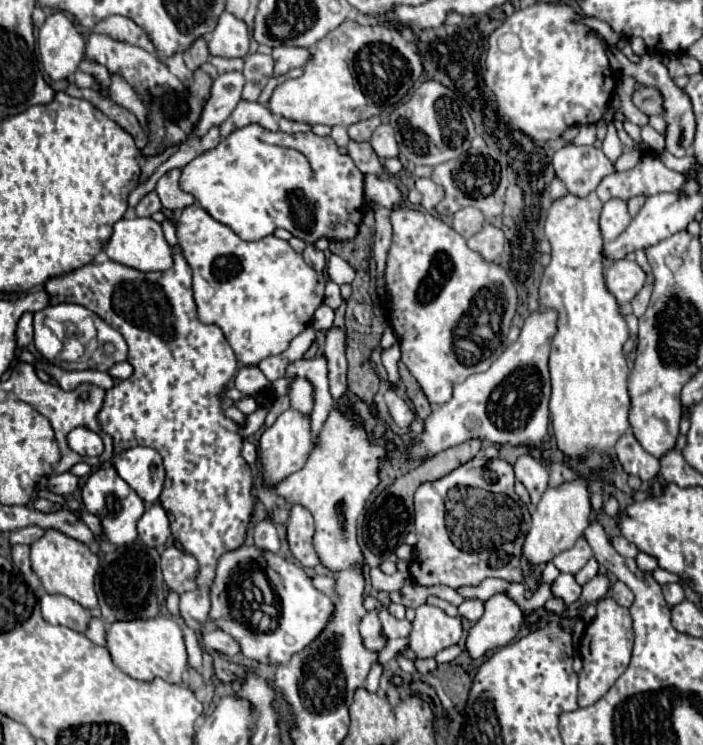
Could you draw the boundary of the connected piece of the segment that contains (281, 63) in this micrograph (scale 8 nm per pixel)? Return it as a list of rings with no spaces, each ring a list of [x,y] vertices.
[[[280,45],[272,51],[272,57],[276,61],[274,67],[274,75],[280,77],[284,73],[288,73],[294,67],[304,67],[310,59],[312,59],[312,49],[304,49],[304,47],[288,47],[288,45]]]

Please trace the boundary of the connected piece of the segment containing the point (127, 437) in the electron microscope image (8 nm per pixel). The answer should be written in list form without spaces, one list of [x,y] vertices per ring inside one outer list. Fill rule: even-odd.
[[[174,247],[174,265],[160,273],[142,273],[132,267],[120,265],[116,261],[106,261],[102,265],[88,263],[62,277],[52,277],[46,281],[46,293],[50,297],[50,305],[58,303],[76,303],[84,305],[100,319],[110,323],[116,331],[120,331],[130,347],[128,363],[134,367],[130,379],[118,383],[110,391],[106,391],[104,407],[98,415],[98,421],[106,433],[114,437],[114,443],[122,449],[130,449],[136,445],[156,449],[166,467],[164,491],[160,495],[160,505],[168,513],[174,545],[182,551],[194,555],[200,563],[198,589],[192,593],[180,595],[180,613],[192,629],[200,629],[208,621],[210,597],[208,587],[214,579],[216,561],[222,553],[236,549],[244,543],[246,525],[252,515],[252,471],[248,463],[242,459],[242,439],[236,433],[236,423],[226,419],[220,409],[220,391],[234,377],[238,359],[228,345],[224,333],[216,325],[204,325],[198,319],[196,303],[192,297],[192,269],[182,257],[180,247]]]

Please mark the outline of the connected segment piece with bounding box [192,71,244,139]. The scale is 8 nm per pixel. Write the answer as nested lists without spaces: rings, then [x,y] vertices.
[[[232,71],[232,73],[218,75],[212,83],[212,95],[206,101],[200,121],[196,123],[196,129],[192,131],[192,135],[200,139],[204,137],[204,133],[208,133],[208,129],[222,125],[232,113],[232,109],[238,105],[242,97],[242,87],[244,87],[242,73]]]

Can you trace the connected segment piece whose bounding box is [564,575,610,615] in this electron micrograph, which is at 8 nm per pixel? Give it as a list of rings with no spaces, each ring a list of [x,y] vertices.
[[[596,575],[592,581],[588,581],[588,583],[582,587],[580,599],[578,599],[574,605],[570,605],[564,615],[576,615],[580,605],[584,605],[584,603],[594,603],[594,601],[606,597],[606,595],[608,595],[608,589],[610,589],[608,577],[606,577],[606,575]]]

